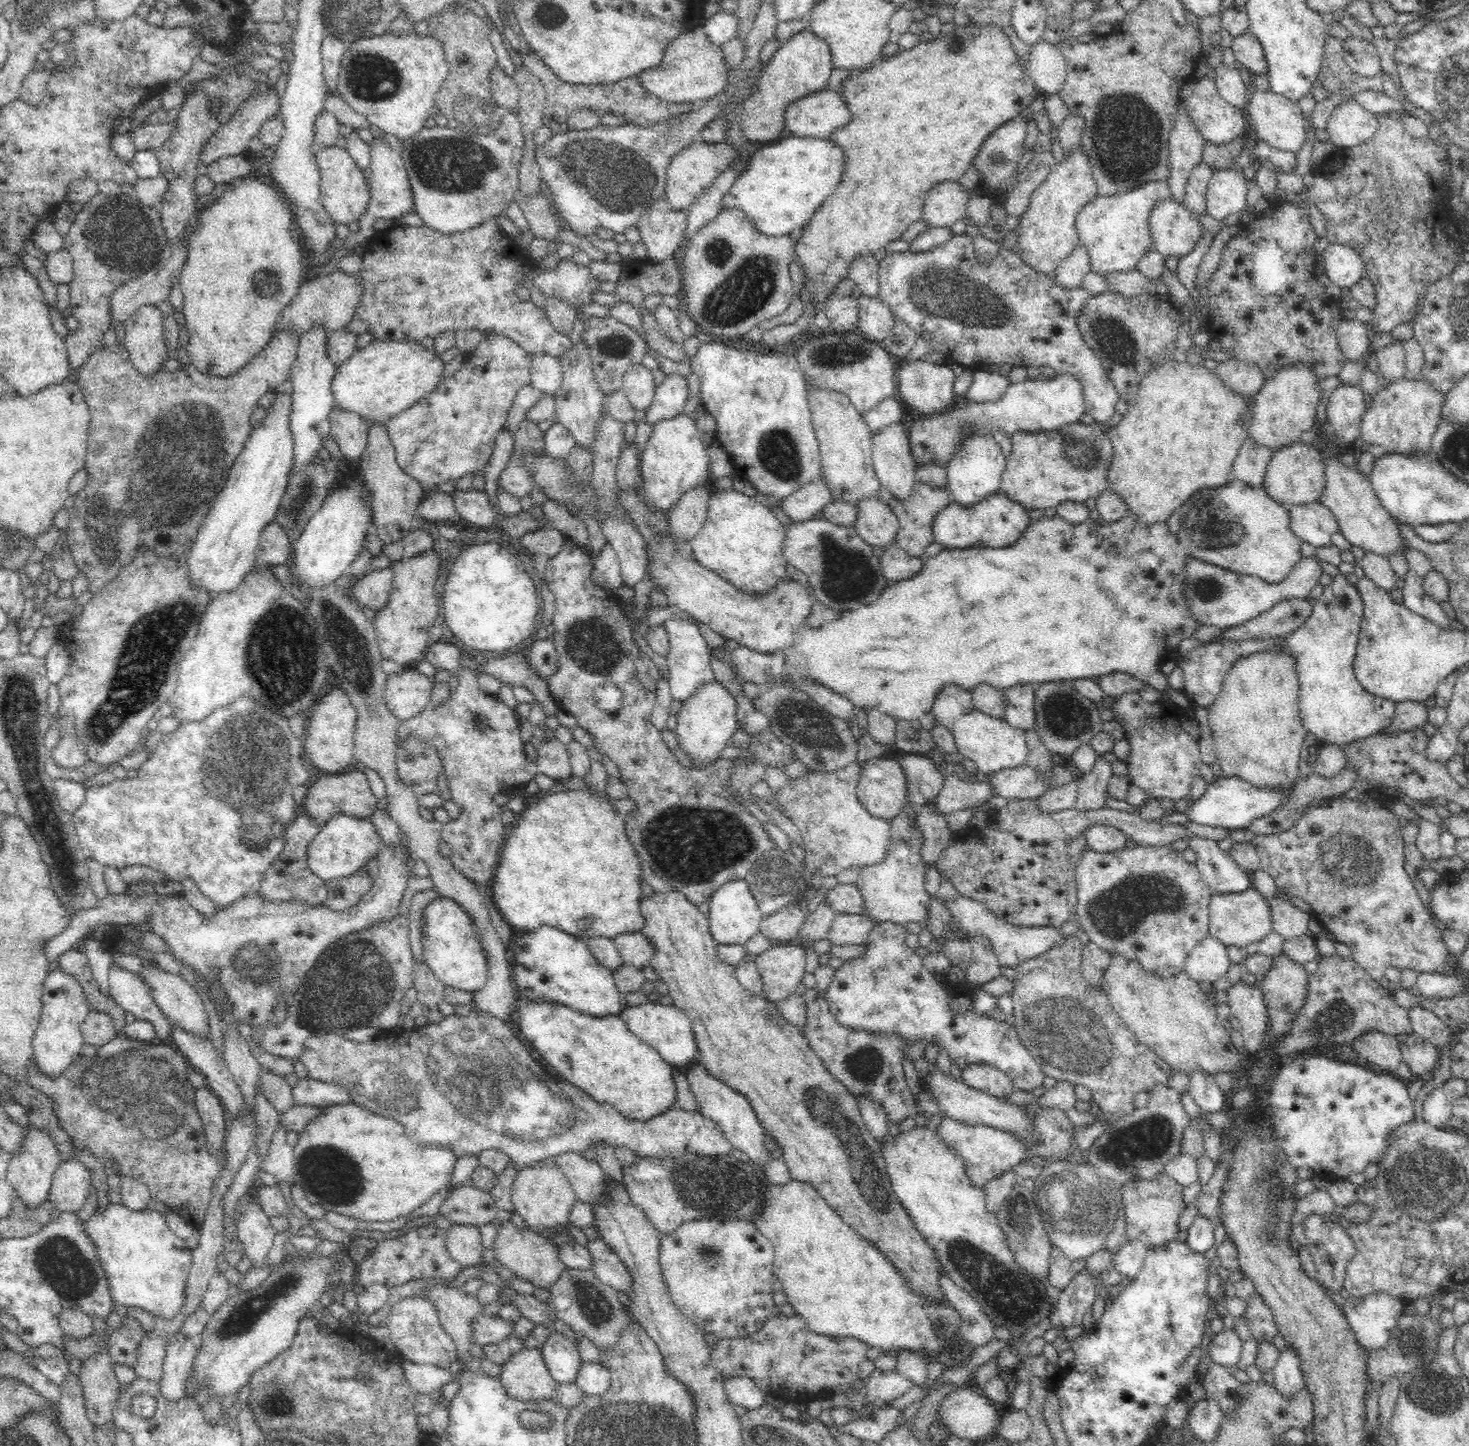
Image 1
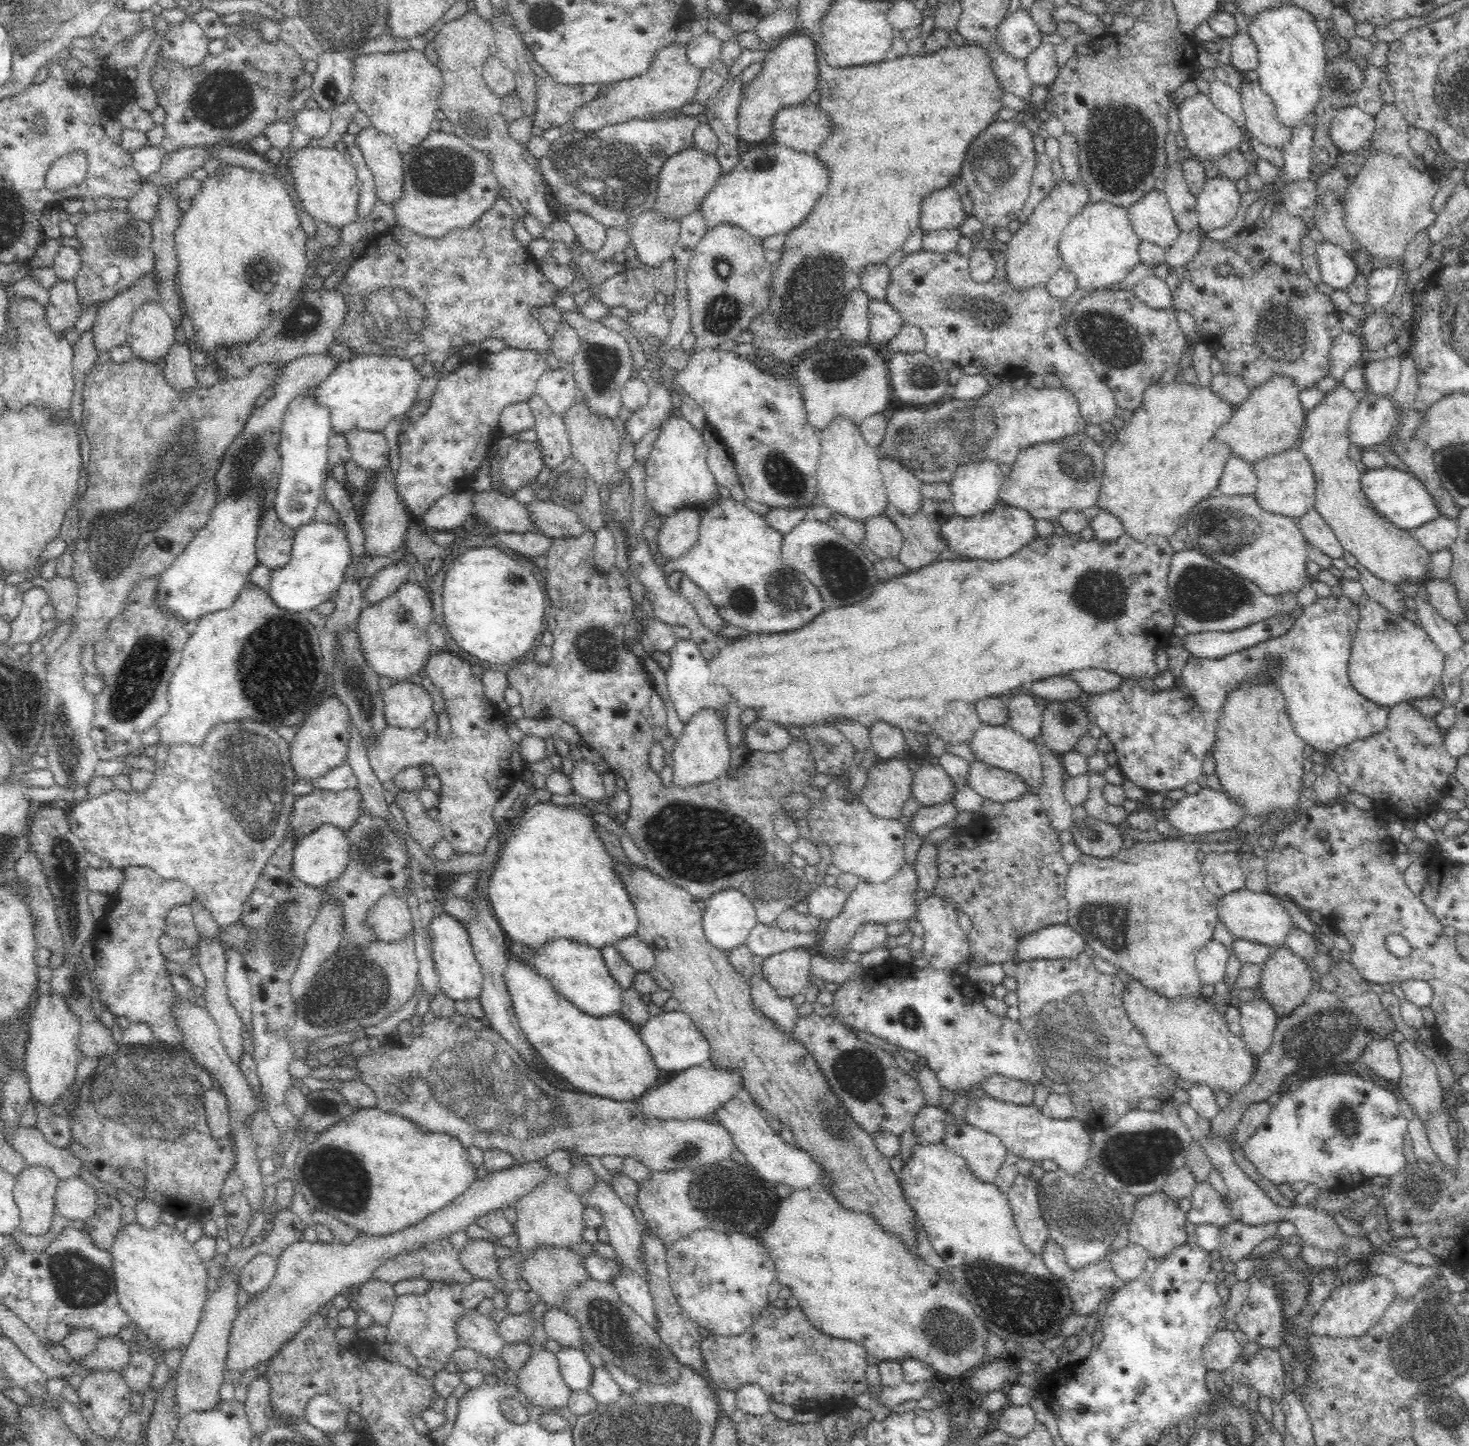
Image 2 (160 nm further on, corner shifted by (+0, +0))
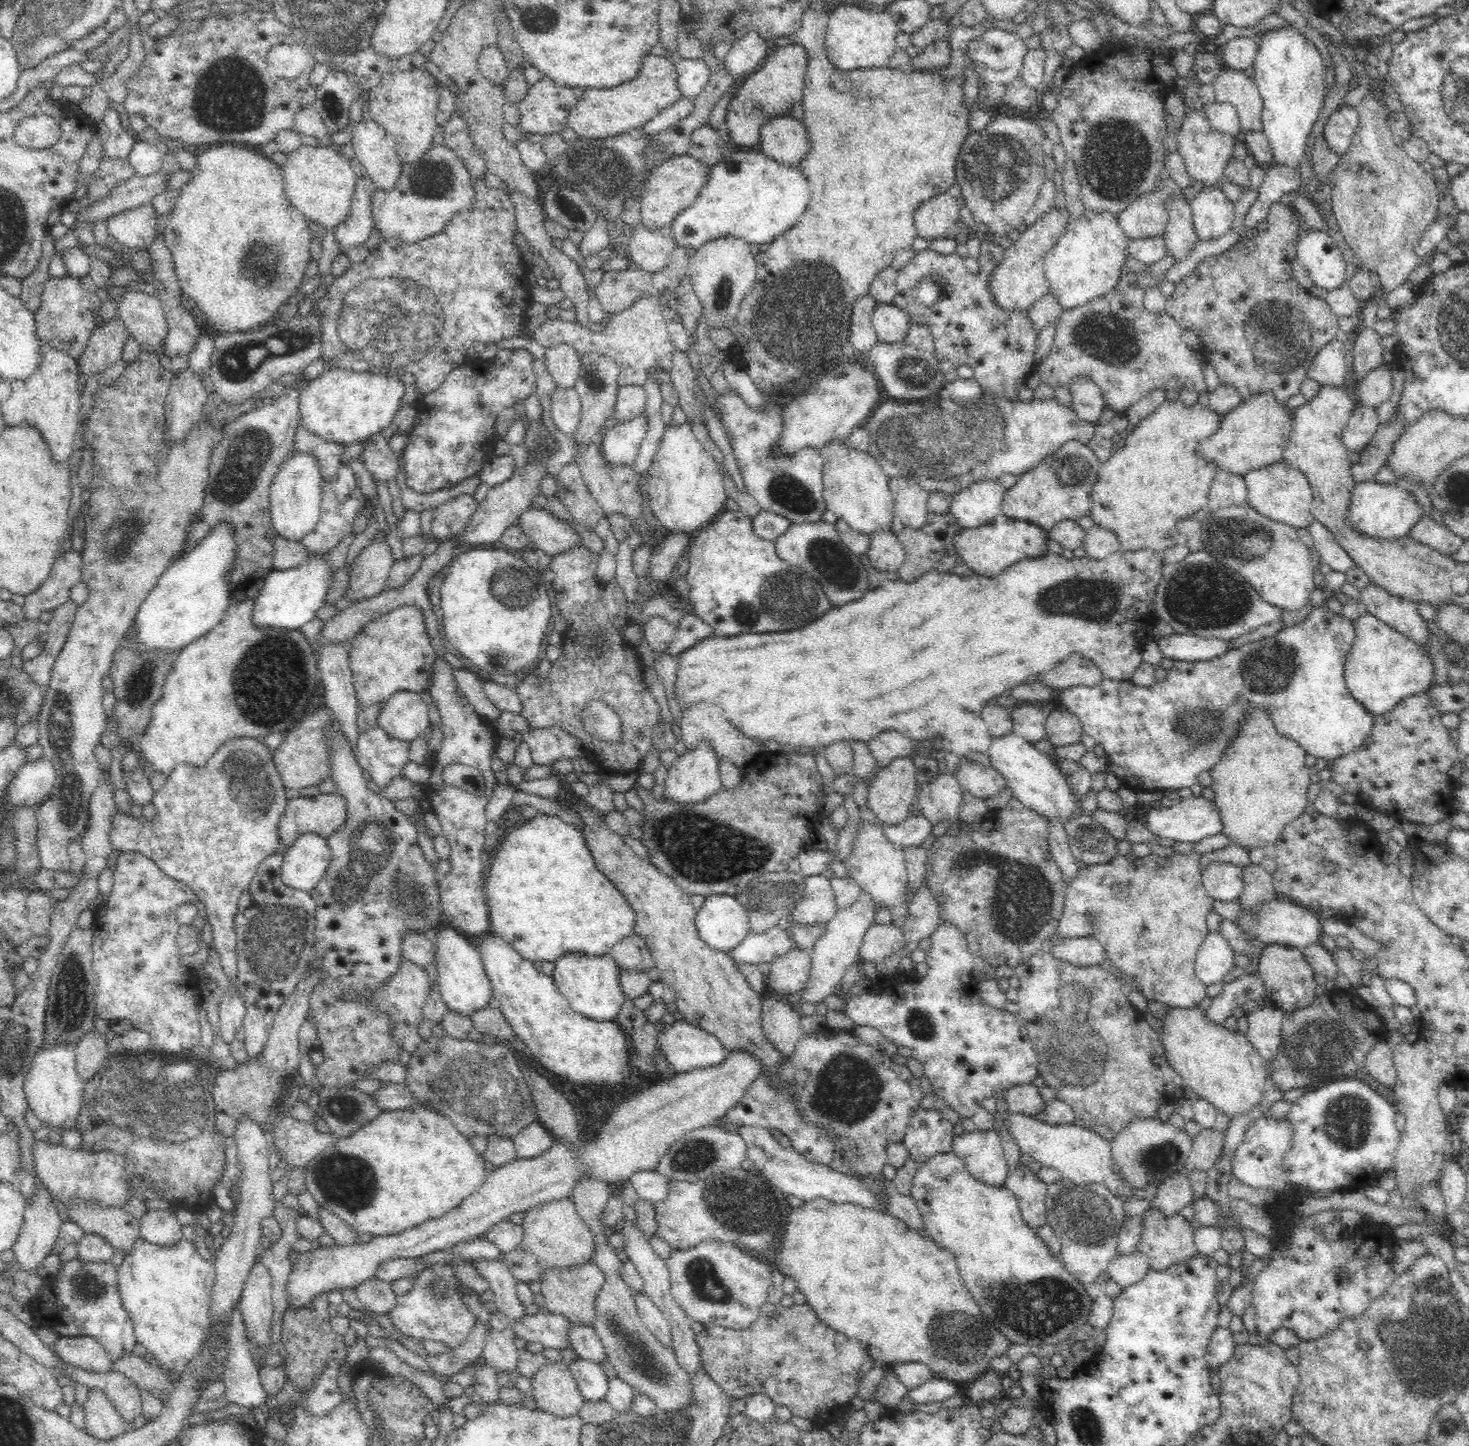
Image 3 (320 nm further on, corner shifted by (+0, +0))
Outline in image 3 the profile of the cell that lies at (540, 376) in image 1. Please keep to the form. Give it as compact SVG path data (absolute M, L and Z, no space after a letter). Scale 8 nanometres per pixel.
M558 388L551 397L551 413L556 428L572 437L581 422L580 395L575 388Z

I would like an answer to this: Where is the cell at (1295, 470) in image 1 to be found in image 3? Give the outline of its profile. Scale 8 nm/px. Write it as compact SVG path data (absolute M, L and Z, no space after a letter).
M1279 461L1260 469L1250 470L1244 475L1248 488L1247 503L1270 520L1289 524L1294 528L1310 526L1315 518L1310 512L1313 503L1313 489L1303 472Z

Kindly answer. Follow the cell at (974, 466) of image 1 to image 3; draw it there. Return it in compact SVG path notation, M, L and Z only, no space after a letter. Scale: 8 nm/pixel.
M983 479L971 483L953 496L949 512L958 521L961 529L990 524L1001 512L1005 491L1006 488L999 480Z

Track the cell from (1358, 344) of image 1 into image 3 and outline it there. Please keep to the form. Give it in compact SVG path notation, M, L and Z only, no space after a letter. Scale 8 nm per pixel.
M1331 340L1318 351L1307 372L1307 377L1316 380L1320 385L1343 387L1347 375L1346 349L1344 343Z

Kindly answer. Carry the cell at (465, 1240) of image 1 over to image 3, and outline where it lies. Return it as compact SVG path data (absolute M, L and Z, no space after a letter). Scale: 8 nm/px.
M478 1259L473 1262L476 1271L486 1278L488 1288L494 1293L497 1310L508 1316L510 1320L520 1320L526 1315L525 1306L518 1298L515 1287L516 1279L507 1267L507 1263L499 1259Z

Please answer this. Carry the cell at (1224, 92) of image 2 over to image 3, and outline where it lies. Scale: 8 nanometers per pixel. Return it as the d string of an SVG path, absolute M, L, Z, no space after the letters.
M1214 101L1204 104L1202 109L1210 121L1212 130L1231 134L1236 137L1236 140L1241 139L1243 130L1239 121L1239 114L1233 104Z

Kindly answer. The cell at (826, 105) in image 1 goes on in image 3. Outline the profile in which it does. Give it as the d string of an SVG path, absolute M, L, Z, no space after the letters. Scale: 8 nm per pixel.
M791 114L776 116L760 129L760 152L780 164L797 166L811 147L805 124Z

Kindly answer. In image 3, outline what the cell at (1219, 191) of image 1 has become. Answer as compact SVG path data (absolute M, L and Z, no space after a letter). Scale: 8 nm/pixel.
M1221 187L1204 188L1189 202L1194 230L1200 240L1214 240L1226 234L1235 220L1233 202Z

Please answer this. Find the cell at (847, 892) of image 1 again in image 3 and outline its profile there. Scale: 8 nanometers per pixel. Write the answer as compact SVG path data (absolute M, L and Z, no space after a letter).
M820 873L804 877L804 884L800 888L800 898L789 910L790 920L806 925L828 923L838 910L829 879Z

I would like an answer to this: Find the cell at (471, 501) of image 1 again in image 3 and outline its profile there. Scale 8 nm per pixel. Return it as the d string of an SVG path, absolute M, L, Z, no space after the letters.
M546 508L524 510L518 518L518 525L528 535L533 552L543 555L545 559L581 546L580 535L574 527Z

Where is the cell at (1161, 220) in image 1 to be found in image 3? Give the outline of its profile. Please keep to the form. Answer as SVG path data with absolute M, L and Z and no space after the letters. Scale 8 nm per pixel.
M1150 190L1134 199L1117 215L1118 223L1130 239L1164 235L1169 222L1169 209L1166 209L1166 204L1168 200L1164 200L1164 194L1156 196Z

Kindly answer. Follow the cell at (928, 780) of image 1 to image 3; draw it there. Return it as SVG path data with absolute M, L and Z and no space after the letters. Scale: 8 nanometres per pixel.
M944 770L928 782L921 784L917 792L916 806L934 825L942 820L959 818L959 808L964 790L954 773Z

